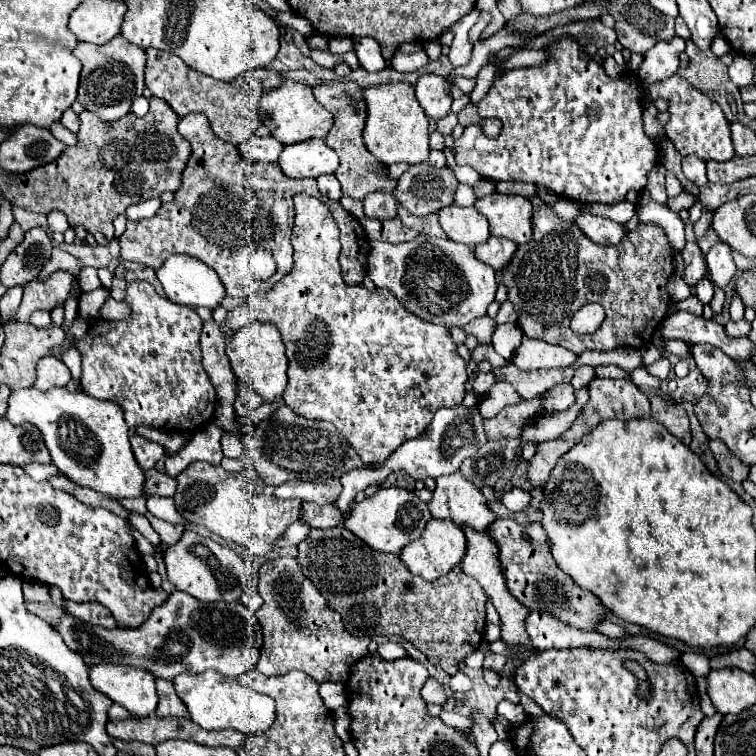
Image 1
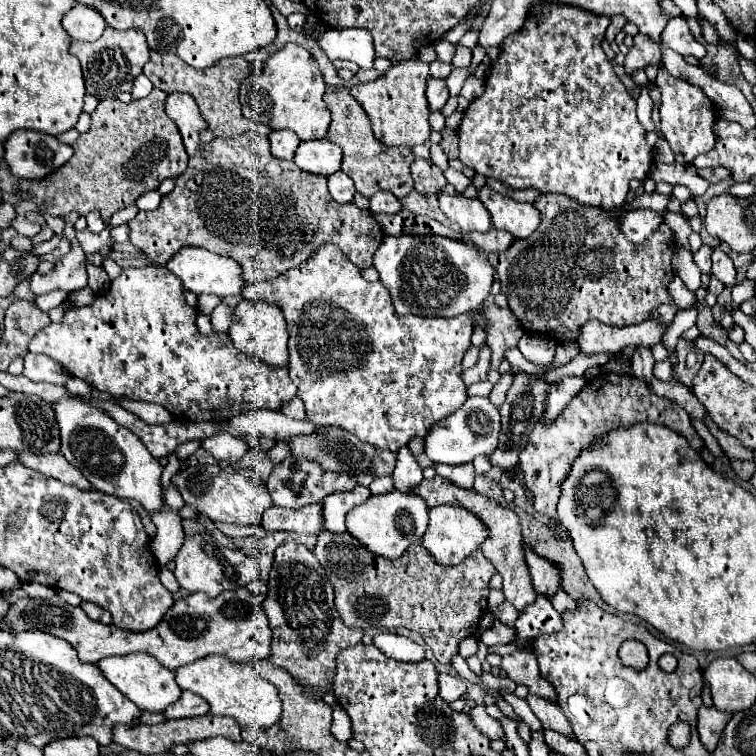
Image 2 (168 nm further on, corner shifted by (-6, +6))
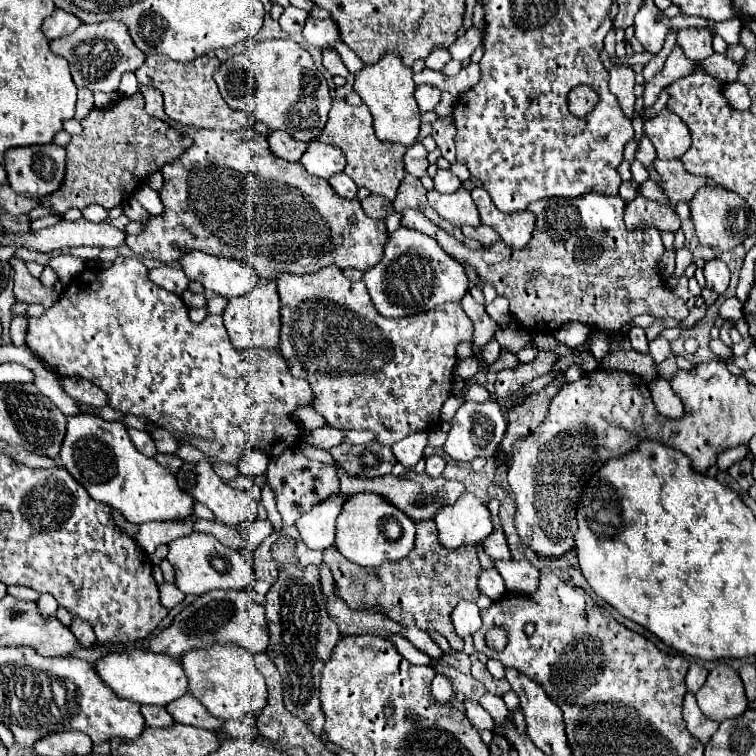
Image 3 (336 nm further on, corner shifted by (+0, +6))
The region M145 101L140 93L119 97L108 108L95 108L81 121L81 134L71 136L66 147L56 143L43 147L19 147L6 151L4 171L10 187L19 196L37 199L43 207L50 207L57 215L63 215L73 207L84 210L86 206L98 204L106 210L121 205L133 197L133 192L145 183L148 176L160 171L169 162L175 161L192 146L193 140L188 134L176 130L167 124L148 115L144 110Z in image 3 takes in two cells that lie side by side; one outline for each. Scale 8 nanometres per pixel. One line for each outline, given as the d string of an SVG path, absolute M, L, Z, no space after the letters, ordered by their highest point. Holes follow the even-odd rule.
M140 93L119 97L108 108L95 108L81 121L81 134L71 136L65 147L67 168L63 187L45 199L39 199L43 207L50 207L57 215L63 215L73 207L84 210L98 204L106 210L121 205L133 197L133 192L145 183L148 176L175 161L192 146L188 134L176 130L148 115Z
M51 143L43 147L14 148L6 151L3 167L13 192L32 199L45 199L50 195L55 195L55 192L63 187L67 168L65 147Z

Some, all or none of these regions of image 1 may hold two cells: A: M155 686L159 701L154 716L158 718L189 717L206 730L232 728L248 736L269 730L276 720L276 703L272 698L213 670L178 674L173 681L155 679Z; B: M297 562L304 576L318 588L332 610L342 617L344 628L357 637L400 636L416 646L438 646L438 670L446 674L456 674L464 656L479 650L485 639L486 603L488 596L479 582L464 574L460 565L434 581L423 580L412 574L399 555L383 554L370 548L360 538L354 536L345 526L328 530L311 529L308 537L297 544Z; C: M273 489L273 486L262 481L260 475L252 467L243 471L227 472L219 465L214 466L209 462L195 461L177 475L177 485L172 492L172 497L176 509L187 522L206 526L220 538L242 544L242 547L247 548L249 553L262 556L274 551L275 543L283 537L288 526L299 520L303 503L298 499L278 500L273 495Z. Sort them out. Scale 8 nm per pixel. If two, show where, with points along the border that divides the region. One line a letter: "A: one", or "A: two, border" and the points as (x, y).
A: two, border (173, 681), (177, 696), (185, 706), (189, 716)
B: one
C: one

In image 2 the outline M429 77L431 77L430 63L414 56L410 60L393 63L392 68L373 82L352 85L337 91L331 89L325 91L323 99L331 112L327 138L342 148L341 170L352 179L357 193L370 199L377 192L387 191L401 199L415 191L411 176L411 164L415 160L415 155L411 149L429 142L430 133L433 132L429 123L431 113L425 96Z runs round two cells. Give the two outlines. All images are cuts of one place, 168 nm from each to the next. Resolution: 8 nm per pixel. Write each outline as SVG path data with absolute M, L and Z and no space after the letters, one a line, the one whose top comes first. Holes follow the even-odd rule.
M418 56L410 60L393 63L384 75L373 82L352 85L347 88L352 97L364 108L370 119L376 140L387 147L414 148L429 142L433 132L429 123L430 109L425 91L430 75L430 63Z
M346 88L337 91L328 89L325 91L323 99L331 112L327 138L342 148L341 170L352 179L357 193L370 199L377 192L387 191L401 199L415 191L411 176L411 164L415 160L415 155L411 148L387 147L376 140L372 133L370 119L368 119L364 108Z

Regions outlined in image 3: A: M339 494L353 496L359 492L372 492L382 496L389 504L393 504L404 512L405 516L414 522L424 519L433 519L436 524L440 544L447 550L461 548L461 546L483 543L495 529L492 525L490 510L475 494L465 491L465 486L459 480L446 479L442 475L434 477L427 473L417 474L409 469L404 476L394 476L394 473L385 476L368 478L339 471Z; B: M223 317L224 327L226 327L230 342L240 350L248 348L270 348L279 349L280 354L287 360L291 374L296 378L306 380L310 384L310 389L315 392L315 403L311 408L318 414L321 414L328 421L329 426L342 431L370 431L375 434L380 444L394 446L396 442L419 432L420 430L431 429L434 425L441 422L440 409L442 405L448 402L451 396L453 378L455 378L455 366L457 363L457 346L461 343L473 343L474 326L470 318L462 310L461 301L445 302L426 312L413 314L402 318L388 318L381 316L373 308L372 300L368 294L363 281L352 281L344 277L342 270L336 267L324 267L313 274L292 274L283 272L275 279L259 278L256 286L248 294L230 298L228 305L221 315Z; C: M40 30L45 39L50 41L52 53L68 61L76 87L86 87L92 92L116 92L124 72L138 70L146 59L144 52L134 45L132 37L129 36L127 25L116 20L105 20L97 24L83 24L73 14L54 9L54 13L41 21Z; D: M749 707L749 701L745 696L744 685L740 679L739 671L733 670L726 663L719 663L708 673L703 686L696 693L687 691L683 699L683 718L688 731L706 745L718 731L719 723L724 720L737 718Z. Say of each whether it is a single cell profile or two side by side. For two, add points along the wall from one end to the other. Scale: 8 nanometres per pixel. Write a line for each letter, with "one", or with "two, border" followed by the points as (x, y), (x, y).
A: two, border (465, 491), (453, 502), (439, 508), (434, 513), (433, 518)
B: two, border (275, 279), (280, 303), (279, 348)
C: two, border (80, 22), (72, 31), (55, 37), (50, 41)
D: two, border (695, 693), (694, 697), (699, 709), (709, 719), (719, 722)

